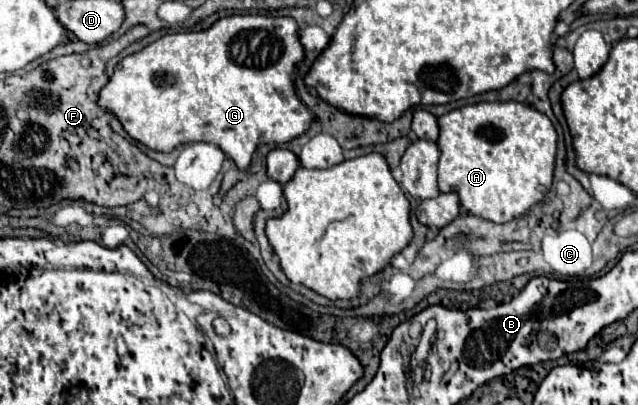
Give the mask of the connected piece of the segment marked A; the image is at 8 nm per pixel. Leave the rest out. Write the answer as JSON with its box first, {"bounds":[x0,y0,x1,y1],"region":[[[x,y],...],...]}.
{"bounds":[438,101,556,223],"region":[[[516,101],[476,103],[438,117],[438,125],[438,187],[442,193],[454,191],[468,213],[492,223],[508,223],[548,195],[556,131],[544,113]]]}

